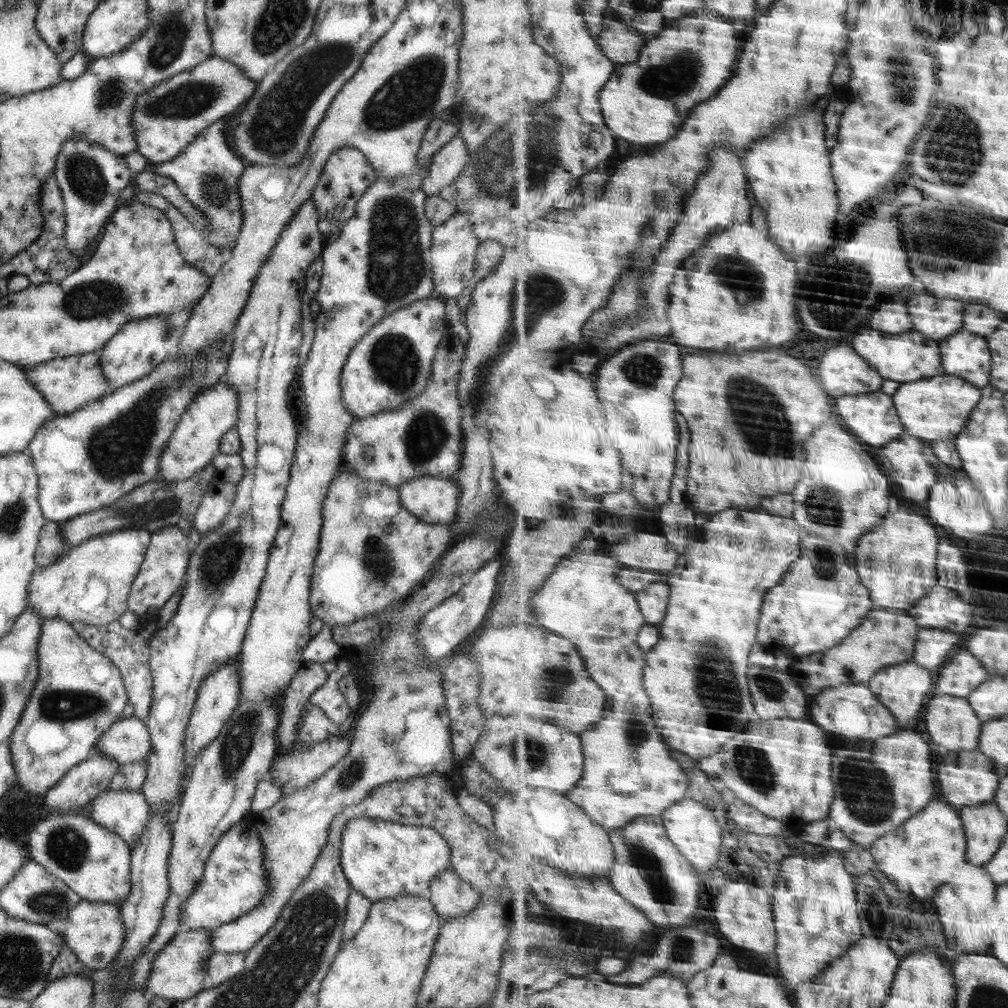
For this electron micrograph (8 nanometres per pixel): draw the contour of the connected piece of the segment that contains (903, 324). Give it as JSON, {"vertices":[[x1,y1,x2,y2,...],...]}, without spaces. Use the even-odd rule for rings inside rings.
{"vertices":[[894,300,884,304,872,318,872,328,884,330,890,334,898,332,910,332,915,324,912,320,913,313,908,310,906,300]]}

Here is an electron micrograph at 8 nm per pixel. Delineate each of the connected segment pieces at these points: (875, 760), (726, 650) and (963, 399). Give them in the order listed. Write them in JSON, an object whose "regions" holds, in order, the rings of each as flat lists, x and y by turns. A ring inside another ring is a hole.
{"regions":[[[904,730,904,732,898,732,898,734,893,734,887,736,880,740,859,740,848,744,848,748,839,748,836,750,836,758,834,759,834,773,833,779,834,784,838,784,837,800,833,804,831,820,835,827,842,829,852,840,855,840,858,846,862,846,866,849,872,848,873,844,878,842,883,836,886,836,888,832,894,832,898,830,904,822,908,822,912,816,916,814,921,814,925,810,926,806,934,800,936,796,936,772,934,772,934,750,930,746,931,742,928,742,924,736,920,736,918,732,912,732,912,730],[886,800,894,800,894,808,886,804]],[[731,509,730,511,720,512,710,516,709,521,704,528,706,528,708,532,718,532,718,534,722,534,722,536,720,536,720,538,700,540,700,542,696,541,690,546,690,549,681,556,678,568,675,568,669,573,668,582,672,588,669,614,664,622,658,626,658,630,660,631,659,642,647,653,648,663,645,668,645,687,653,700,656,710,654,720,658,718,658,728,660,728,660,732,666,736,666,742,668,742,668,744,672,744,674,748,678,748,678,750,689,754,692,758,698,758,698,760,717,755,722,750,722,747,726,746,731,740,734,740,734,737,738,733,748,729,751,722,757,717,756,704,749,683,749,670,752,666,752,654,750,654,750,652,753,652,754,647,756,647,758,643,758,626,761,626,760,620,766,597,772,588,777,587,778,584,785,579,785,576,792,570,793,564,802,558,802,538,806,533,804,527,793,517,774,516,774,514,770,514,770,512,760,512,760,509],[716,692,718,692,718,700,744,702,744,704,724,704,724,702,716,702],[710,718,714,718,716,722,714,722,714,724,704,724,704,720,710,720]],[[958,375,903,383,893,395,908,434,927,441,956,440,969,426,969,420,983,397,983,389]]]}

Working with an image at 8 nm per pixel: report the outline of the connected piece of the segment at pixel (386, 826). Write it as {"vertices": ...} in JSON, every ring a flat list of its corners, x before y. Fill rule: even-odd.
{"vertices":[[369,816,351,818,344,827,341,840,341,867,351,890,362,893,371,901,413,894,428,899,434,876,451,868,450,845,437,830,426,826,406,826]]}

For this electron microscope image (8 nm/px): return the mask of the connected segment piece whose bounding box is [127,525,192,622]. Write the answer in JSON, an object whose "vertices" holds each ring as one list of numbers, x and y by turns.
{"vertices":[[177,525,166,526,158,532,151,533,148,550,133,580,127,600,128,609,140,616,142,622,159,620,158,611,172,598,174,592,181,588,186,578,191,546,188,535]]}

